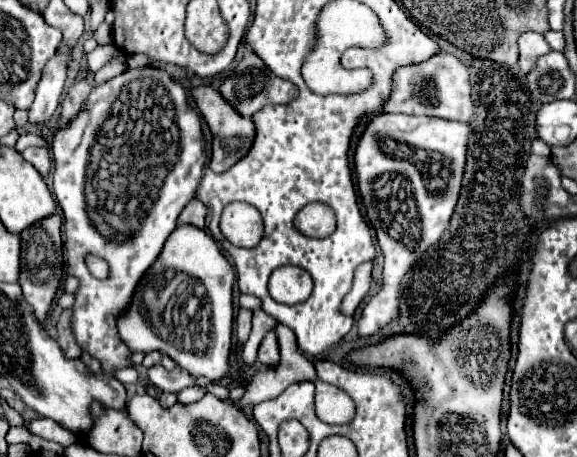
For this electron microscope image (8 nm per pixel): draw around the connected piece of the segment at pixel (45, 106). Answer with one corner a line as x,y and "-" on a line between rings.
58,47
54,57
50,57
42,69
40,83
36,87
36,99
30,107
30,123
32,125
42,125
58,107
58,99
64,89
66,81
66,57
68,49

